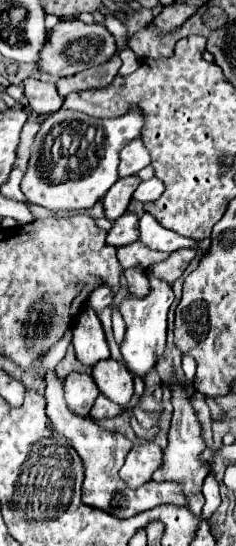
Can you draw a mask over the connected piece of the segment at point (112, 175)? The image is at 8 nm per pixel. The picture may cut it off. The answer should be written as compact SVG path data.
M132 110L120 118L86 124L50 122L48 116L32 142L28 170L20 184L28 202L38 204L52 214L92 208L118 180L118 154L130 140L140 136L142 124L144 116L140 110Z

